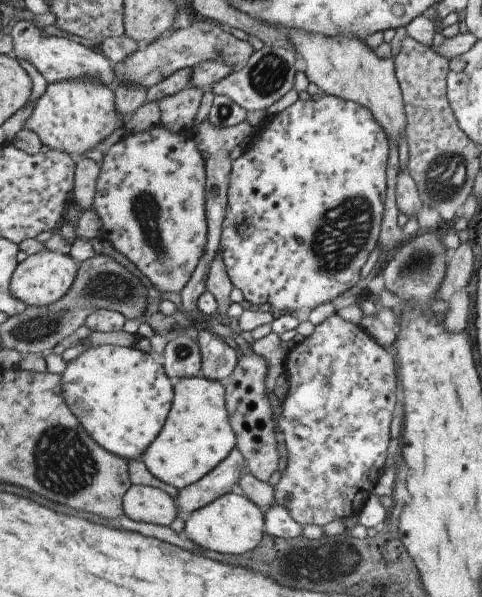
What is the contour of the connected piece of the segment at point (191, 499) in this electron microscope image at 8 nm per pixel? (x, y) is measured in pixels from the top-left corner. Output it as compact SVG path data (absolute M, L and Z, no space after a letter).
M233 447L227 457L199 481L176 491L173 500L173 505L177 509L176 515L184 518L188 513L213 501L215 497L236 490L239 475L244 469L244 459L237 451L237 447Z

